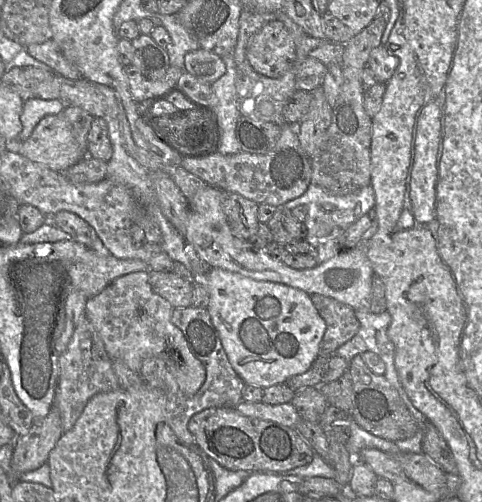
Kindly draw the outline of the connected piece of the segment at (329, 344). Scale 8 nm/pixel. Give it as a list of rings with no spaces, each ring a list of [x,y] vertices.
[[[314,294],[311,300],[326,323],[320,355],[335,355],[337,349],[352,339],[360,329],[355,311],[328,296]]]

